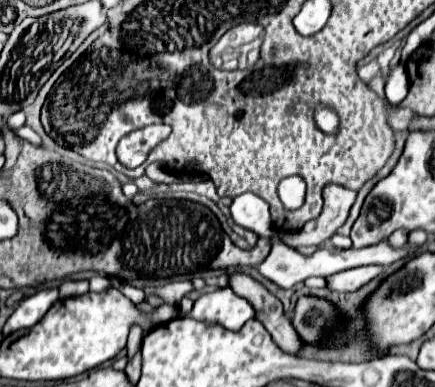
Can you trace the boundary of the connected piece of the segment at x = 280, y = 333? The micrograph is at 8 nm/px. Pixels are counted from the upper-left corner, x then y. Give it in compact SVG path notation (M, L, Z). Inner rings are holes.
M230 273L228 275L230 289L248 299L256 309L256 319L268 329L274 343L280 345L286 353L296 353L300 349L300 337L294 331L290 319L282 311L282 303L256 279L252 279L246 273Z

